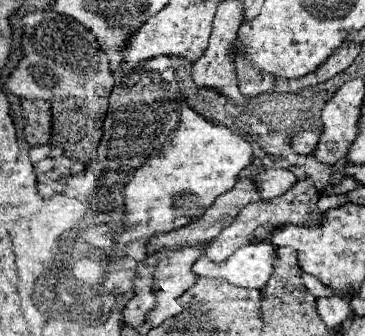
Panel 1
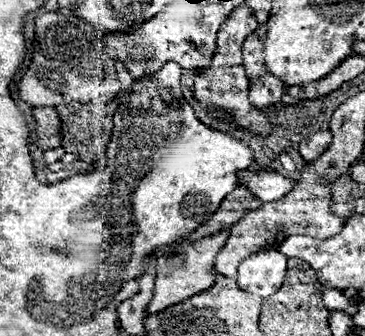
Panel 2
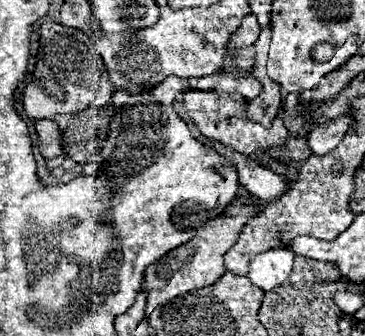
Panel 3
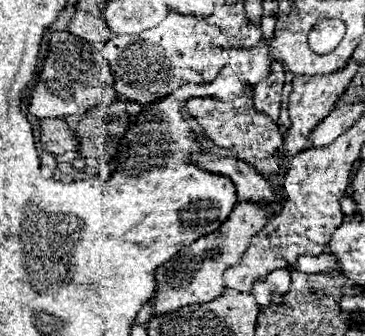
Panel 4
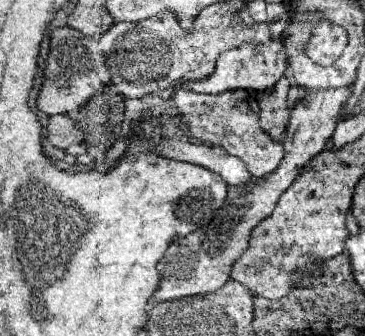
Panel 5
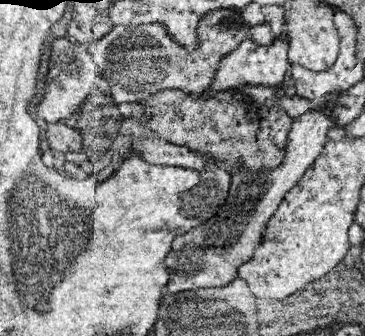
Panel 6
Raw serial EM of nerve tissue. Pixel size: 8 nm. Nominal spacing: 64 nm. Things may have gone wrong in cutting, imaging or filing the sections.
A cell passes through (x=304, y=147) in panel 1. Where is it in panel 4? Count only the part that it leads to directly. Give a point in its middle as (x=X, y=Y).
(x=341, y=119)

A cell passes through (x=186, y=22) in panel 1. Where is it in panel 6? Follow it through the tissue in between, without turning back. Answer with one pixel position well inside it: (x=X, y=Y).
(x=139, y=61)

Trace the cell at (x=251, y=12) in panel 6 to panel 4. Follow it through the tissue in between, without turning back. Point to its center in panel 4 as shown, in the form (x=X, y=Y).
(x=254, y=0)

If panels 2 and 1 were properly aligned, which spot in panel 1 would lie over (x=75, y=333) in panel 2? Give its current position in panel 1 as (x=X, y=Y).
(x=81, y=335)

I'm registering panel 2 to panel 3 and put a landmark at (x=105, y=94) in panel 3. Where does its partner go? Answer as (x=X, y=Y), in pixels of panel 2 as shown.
(x=109, y=86)

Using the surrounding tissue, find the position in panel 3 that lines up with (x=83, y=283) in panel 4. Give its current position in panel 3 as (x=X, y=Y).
(x=76, y=281)

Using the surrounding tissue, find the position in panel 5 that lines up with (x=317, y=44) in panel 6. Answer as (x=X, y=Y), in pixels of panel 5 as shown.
(x=322, y=40)

